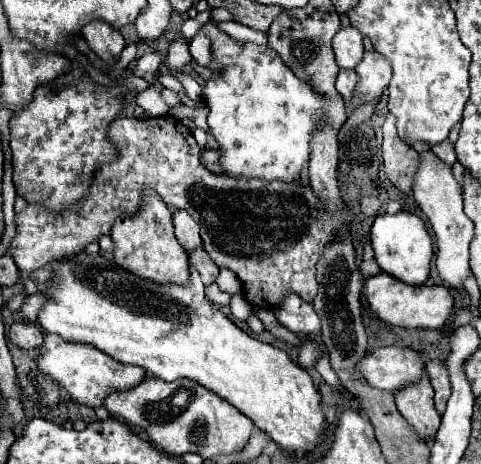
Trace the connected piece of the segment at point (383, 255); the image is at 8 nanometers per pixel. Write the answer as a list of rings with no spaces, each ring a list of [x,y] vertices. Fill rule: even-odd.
[[[405,210],[397,214],[379,214],[371,226],[371,246],[375,250],[375,260],[379,268],[399,278],[401,282],[419,286],[419,284],[425,284],[425,280],[429,278],[433,246],[425,230],[425,222],[419,216]]]

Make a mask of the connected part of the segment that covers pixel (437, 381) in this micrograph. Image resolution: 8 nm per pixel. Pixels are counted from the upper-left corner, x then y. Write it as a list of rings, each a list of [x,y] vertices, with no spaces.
[[[429,360],[427,362],[427,376],[431,380],[431,386],[435,390],[435,408],[439,414],[445,412],[445,404],[447,404],[447,398],[451,396],[451,384],[449,384],[449,374],[443,366],[443,362],[439,360]]]

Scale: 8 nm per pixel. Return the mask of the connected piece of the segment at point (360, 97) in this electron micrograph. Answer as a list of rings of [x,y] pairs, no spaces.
[[[375,50],[365,52],[363,60],[357,66],[357,76],[359,76],[359,82],[357,82],[353,100],[347,102],[349,112],[365,104],[371,104],[383,94],[383,90],[389,86],[389,80],[391,80],[391,66]]]

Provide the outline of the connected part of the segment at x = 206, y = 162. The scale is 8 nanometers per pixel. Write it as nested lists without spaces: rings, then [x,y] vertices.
[[[203,150],[203,154],[201,154],[201,164],[203,164],[203,166],[207,166],[207,170],[209,170],[209,172],[219,174],[221,170],[219,170],[217,158],[219,158],[219,152],[217,152],[217,150]]]

